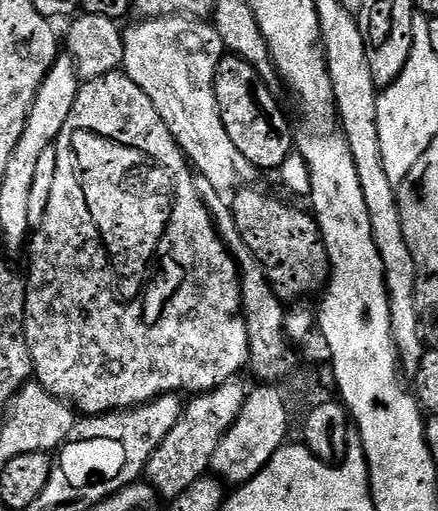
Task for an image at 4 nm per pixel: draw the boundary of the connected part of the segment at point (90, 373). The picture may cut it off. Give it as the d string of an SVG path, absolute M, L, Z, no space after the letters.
M119 70L109 72L95 80L87 80L79 87L76 94L76 102L72 106L72 114L68 114L67 129L77 130L89 128L100 130L103 136L110 140L120 140L124 146L138 148L146 156L153 156L155 160L164 162L169 168L171 176L174 177L174 204L170 208L170 225L166 227L166 232L162 235L160 245L160 260L162 256L162 269L158 272L158 277L145 289L144 299L141 301L142 308L138 302L123 302L116 295L116 280L112 275L110 267L110 256L106 253L106 247L102 241L100 230L92 218L92 210L88 210L88 202L84 198L84 186L82 177L78 175L78 163L74 161L74 147L72 146L72 135L69 131L61 132L54 142L56 150L56 179L52 181L52 198L48 198L48 210L44 214L41 224L37 225L32 239L28 244L30 252L30 276L25 277L26 281L26 337L28 338L28 350L32 354L34 363L33 379L37 383L45 386L53 396L58 396L65 400L67 404L73 406L83 417L97 418L104 416L108 412L121 412L127 408L137 408L140 404L146 404L149 400L156 400L159 396L169 396L182 392L189 394L201 394L211 392L213 388L218 388L221 384L226 384L239 375L241 368L245 369L250 363L250 347L248 346L248 326L242 317L242 291L238 281L238 264L226 249L226 244L222 237L218 235L218 228L214 225L214 220L210 217L208 206L202 200L202 195L198 189L198 180L188 163L182 148L172 138L164 118L152 106L152 98L132 82L132 78L127 76L125 71Z

